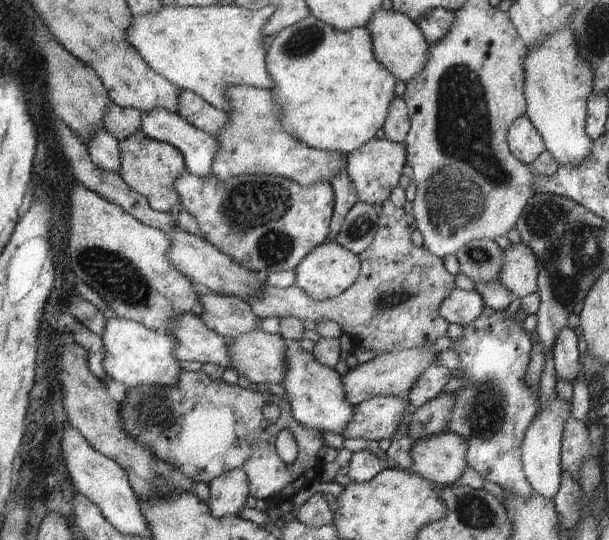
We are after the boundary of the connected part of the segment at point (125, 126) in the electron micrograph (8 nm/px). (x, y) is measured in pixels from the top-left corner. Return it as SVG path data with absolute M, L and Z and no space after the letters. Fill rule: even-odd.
M114 103L107 106L103 124L105 129L115 136L117 141L125 140L129 136L133 136L137 130L141 130L141 114L133 108L121 108Z

